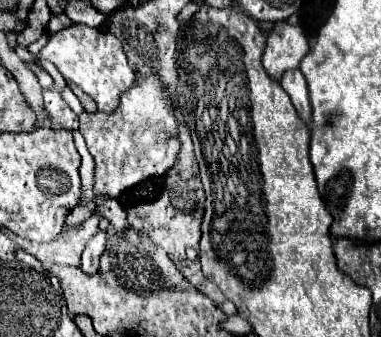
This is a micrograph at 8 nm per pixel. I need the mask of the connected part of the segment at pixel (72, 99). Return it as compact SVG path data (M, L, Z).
M64 86L62 88L62 98L64 98L64 102L68 104L68 106L72 106L72 110L76 112L76 114L80 114L84 108L82 108L82 104L80 104L80 100L74 96L74 92L68 88L68 86Z

